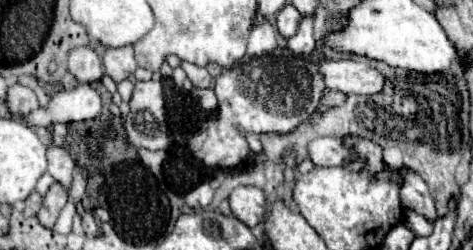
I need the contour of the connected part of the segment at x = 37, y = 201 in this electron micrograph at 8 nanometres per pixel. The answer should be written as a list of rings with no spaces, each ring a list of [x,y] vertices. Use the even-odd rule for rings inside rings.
[[[32,193],[32,195],[24,201],[24,211],[22,211],[22,213],[24,213],[26,217],[34,217],[40,207],[42,207],[42,195]]]

